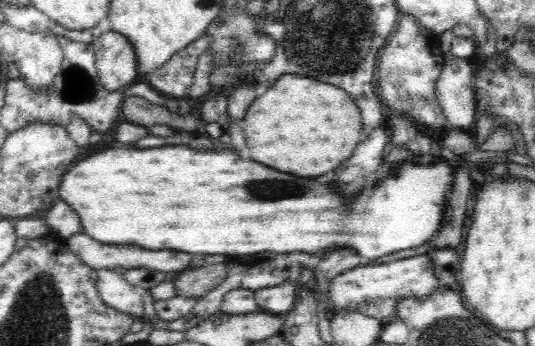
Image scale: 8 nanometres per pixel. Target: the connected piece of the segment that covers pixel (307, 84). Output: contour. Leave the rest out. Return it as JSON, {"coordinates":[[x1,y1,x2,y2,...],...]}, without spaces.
{"coordinates":[[296,74,283,75,277,79,265,95,253,101,239,125,247,137,247,147,253,155,253,161,271,167,275,171,285,171,289,175,305,179,321,177,331,169,335,169,337,163,353,155,355,145,361,141,361,137,364,137,361,135,363,129,359,108,345,91]]}

